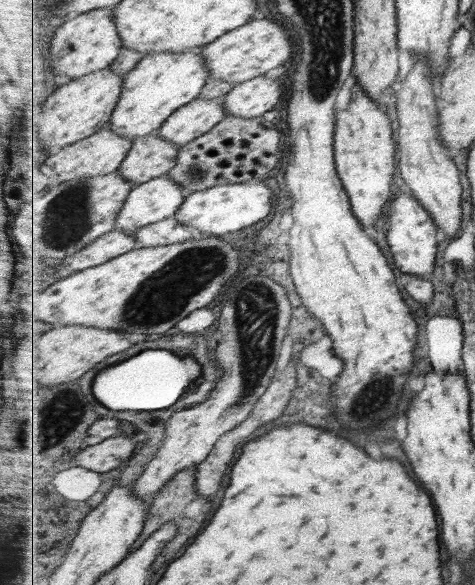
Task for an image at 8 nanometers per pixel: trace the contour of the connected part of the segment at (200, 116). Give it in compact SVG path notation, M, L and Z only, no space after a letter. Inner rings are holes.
M222 98L195 100L178 108L156 133L180 147L188 145L221 123L226 108Z

